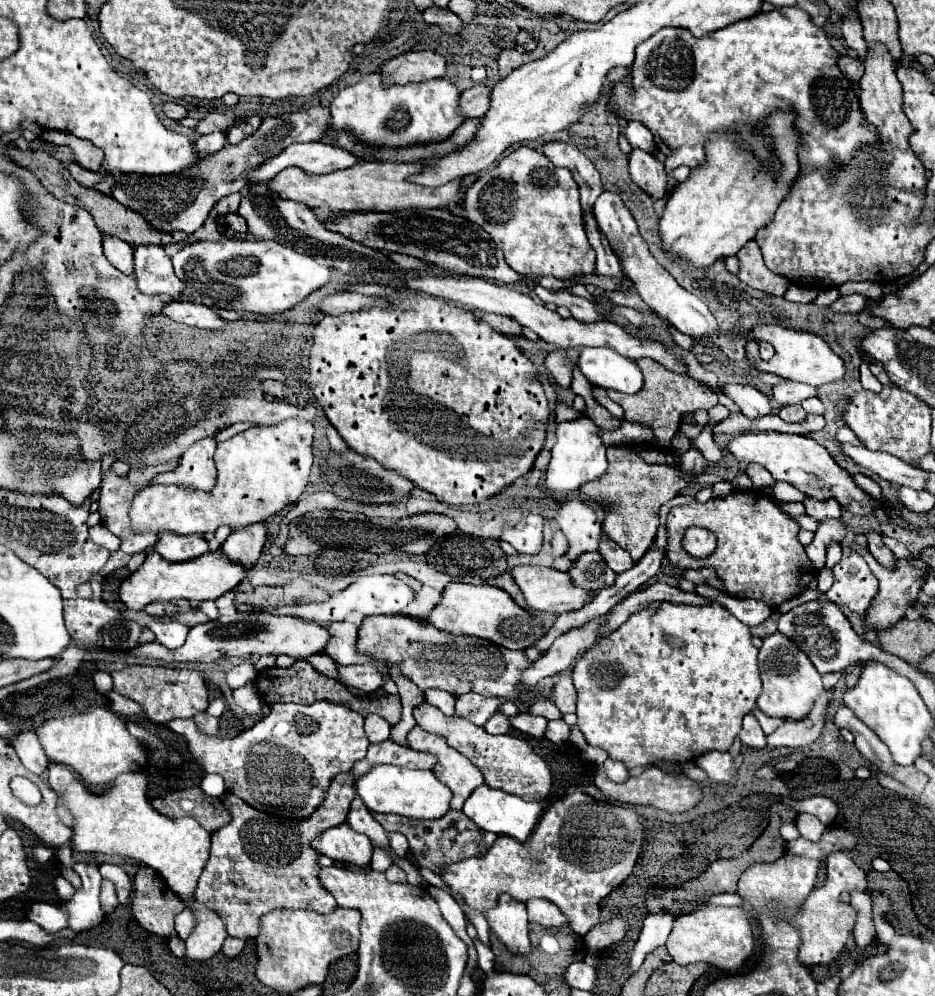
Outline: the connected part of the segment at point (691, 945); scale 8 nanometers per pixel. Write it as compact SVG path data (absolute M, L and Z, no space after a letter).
M700 908L690 914L682 914L674 920L674 928L668 936L666 948L676 964L694 964L708 962L726 972L734 972L742 966L742 962L752 956L756 946L756 928L750 918L754 918L752 910L744 908Z

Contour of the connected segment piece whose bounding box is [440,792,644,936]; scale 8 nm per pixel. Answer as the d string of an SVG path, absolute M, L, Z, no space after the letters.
M574 792L552 802L542 812L526 842L498 836L486 856L446 866L440 876L454 892L464 896L470 908L480 912L494 908L500 894L510 894L524 902L530 898L546 898L562 910L568 926L578 936L586 936L600 922L600 900L632 872L642 840L644 826L634 808Z

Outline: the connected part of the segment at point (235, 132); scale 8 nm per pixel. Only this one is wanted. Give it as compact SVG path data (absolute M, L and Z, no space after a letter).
M242 118L242 122L238 122L236 126L230 126L230 130L226 128L226 138L228 138L228 142L230 144L238 144L240 140L244 140L246 138L246 118Z

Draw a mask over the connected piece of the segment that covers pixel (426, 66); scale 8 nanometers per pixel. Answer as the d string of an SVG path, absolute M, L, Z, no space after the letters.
M408 52L384 62L378 72L386 86L424 82L442 78L446 72L446 60L436 52Z

